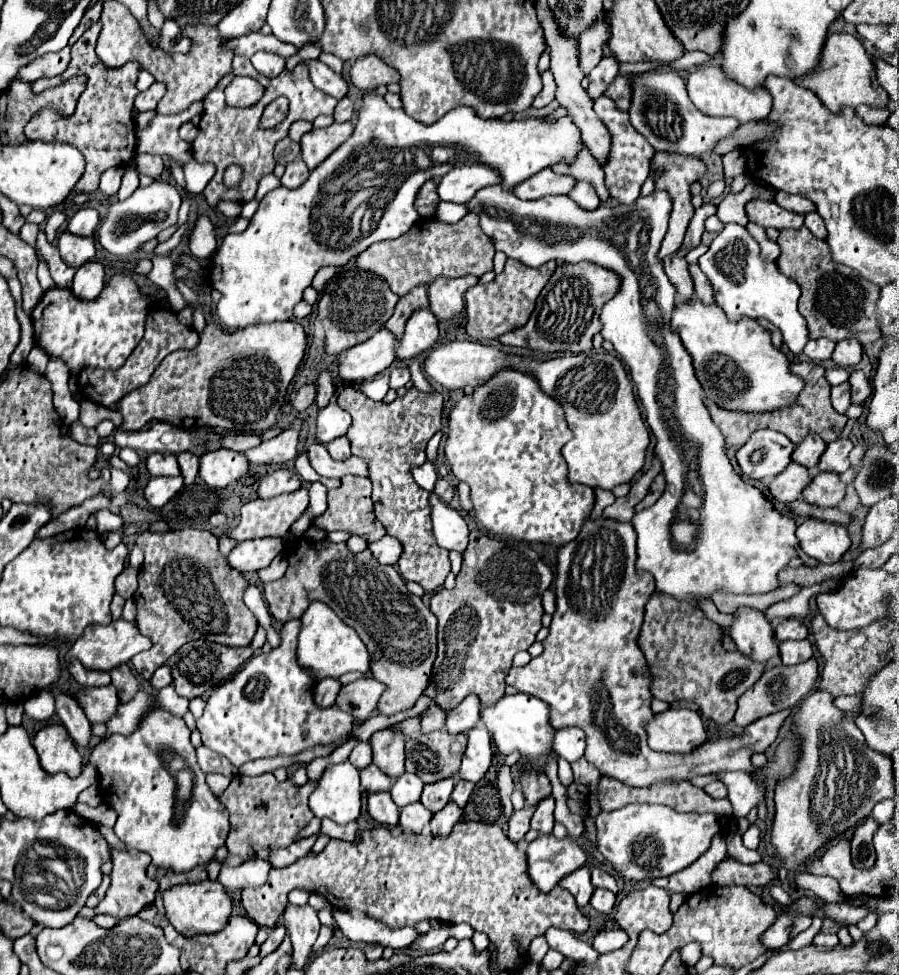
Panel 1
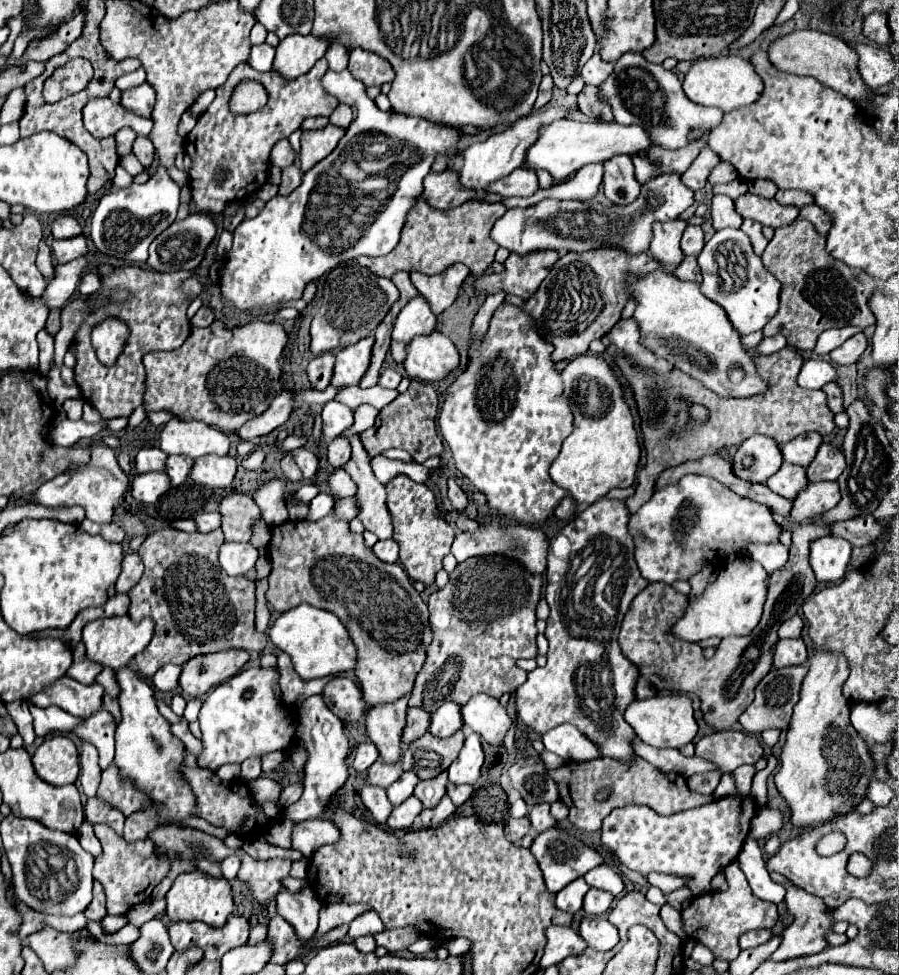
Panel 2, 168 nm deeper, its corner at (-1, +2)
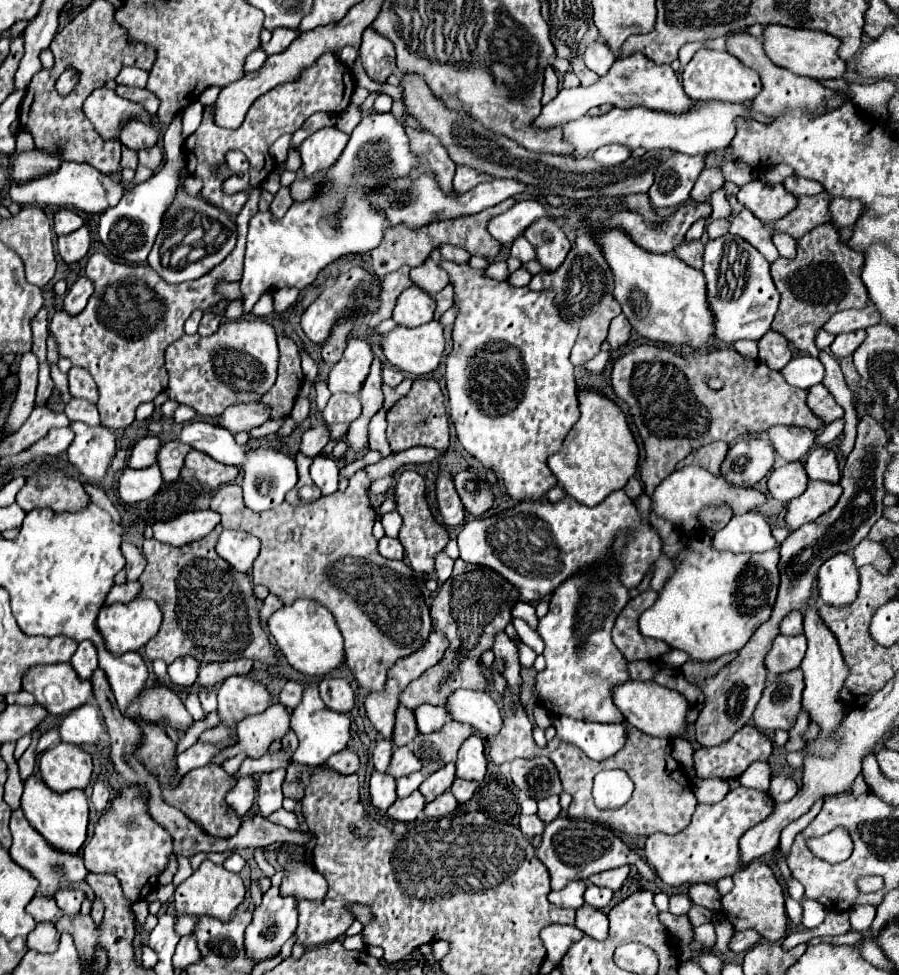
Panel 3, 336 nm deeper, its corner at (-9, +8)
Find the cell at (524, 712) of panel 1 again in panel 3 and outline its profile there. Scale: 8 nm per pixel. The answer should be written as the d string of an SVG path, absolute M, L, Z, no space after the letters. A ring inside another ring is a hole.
M455 690L445 708L455 722L467 722L485 736L495 736L501 728L501 710L489 694L479 690Z

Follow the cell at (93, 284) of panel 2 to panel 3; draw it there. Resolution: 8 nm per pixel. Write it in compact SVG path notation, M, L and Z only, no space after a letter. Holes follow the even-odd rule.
M79 278L71 286L71 290L65 294L63 312L71 314L71 316L77 316L85 308L85 304L87 304L87 300L89 300L91 294L93 294L93 282L87 280L87 278Z

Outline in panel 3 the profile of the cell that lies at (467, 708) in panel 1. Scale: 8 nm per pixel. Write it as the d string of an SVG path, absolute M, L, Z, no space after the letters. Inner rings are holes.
M419 706L413 710L413 716L419 734L437 732L437 728L443 728L443 724L449 720L449 716L445 716L443 706Z

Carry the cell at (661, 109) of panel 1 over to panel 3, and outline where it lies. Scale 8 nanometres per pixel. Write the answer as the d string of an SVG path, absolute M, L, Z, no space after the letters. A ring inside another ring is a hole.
M633 54L629 58L617 60L605 76L601 76L595 84L591 86L577 86L571 90L559 90L557 98L553 98L549 104L543 106L541 116L535 120L537 126L541 128L551 128L551 126L561 126L565 122L577 120L583 114L587 114L589 108L601 106L601 104L611 104L611 106L621 106L621 108L631 108L637 104L643 104L653 110L663 110L663 112L685 112L693 100L685 96L681 82L677 80L677 74L671 70L671 66L657 66L649 58L641 54Z

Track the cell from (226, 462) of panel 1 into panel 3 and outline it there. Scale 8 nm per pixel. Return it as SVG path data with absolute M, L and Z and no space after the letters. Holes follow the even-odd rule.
M191 450L187 454L185 466L189 470L193 470L195 478L209 488L219 488L221 484L233 482L239 474L239 468L217 464L215 460L209 460L209 456L205 456L203 452L197 452L197 450Z

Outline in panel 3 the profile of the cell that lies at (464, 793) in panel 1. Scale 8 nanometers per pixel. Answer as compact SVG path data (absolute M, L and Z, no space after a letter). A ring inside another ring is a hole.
M455 780L453 782L453 786L451 786L451 792L453 792L453 796L457 798L457 802L459 804L463 804L463 802L467 802L471 796L473 796L473 792L475 792L475 788L477 788L479 784L477 782L465 782L465 780Z

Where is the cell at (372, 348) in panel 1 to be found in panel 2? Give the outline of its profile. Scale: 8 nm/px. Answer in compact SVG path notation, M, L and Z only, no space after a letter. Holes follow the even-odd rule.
M373 336L363 338L361 342L341 348L337 352L337 362L335 362L335 374L331 384L333 386L353 386L359 384L359 380L365 376L369 364L371 364L371 354L373 354Z

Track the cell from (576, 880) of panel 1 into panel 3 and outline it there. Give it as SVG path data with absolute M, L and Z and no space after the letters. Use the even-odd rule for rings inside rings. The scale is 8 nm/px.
M575 880L575 882L569 882L563 890L551 892L549 902L559 908L573 908L575 910L583 904L583 892L585 892L585 882Z

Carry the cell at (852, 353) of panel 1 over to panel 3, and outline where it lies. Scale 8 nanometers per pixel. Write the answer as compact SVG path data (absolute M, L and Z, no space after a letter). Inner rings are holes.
M855 330L855 332L847 332L847 334L839 334L835 336L833 344L831 344L831 352L837 358L843 356L851 356L855 352L855 348L861 346L861 342L865 340L865 330Z

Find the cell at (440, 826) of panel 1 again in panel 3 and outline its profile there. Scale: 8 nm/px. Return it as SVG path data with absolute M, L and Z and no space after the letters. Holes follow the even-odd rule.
M447 790L447 792L443 792L441 796L437 796L433 802L429 802L427 806L425 806L425 816L427 818L443 818L443 816L449 816L453 810L457 808L457 800L455 800L455 796Z

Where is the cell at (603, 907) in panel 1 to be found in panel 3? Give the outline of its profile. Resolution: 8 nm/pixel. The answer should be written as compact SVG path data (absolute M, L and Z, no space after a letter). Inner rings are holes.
M587 882L587 890L585 890L585 894L583 894L583 900L585 900L589 906L601 910L601 908L605 908L605 906L611 902L611 898L613 898L613 890L601 888L601 886L595 886L595 884Z

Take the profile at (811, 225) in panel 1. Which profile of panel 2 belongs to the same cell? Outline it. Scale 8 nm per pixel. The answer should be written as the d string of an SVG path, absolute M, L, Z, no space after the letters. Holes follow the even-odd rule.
M813 204L813 206L805 206L803 210L801 210L801 218L805 218L805 220L809 220L813 226L815 226L815 230L819 232L819 234L827 234L829 232L829 228L831 228L831 218L817 206L817 204Z

